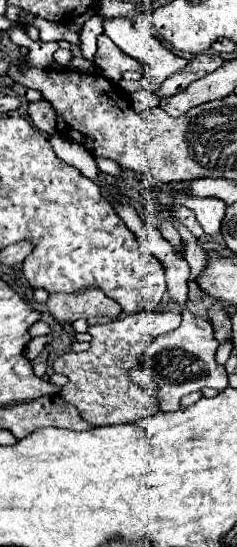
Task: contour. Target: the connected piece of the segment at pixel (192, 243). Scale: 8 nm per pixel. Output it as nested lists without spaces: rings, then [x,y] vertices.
[[[183,225],[177,229],[183,242],[186,244],[185,259],[191,269],[191,279],[189,281],[196,282],[197,277],[201,275],[203,267],[207,265],[209,256],[197,244],[196,237]]]

